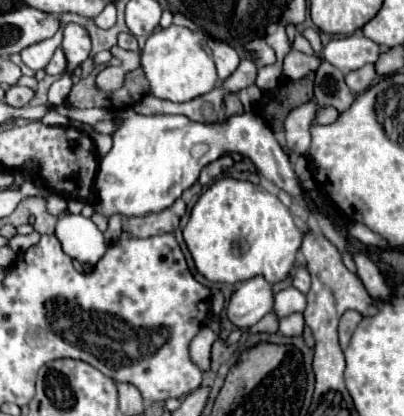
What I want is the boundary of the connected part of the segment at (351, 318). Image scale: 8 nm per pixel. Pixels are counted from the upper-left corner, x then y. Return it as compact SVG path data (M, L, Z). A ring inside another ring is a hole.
M346 311L346 313L342 315L342 319L340 319L340 329L338 329L342 349L346 349L346 345L348 345L350 337L352 337L352 333L354 333L354 329L358 327L360 321L362 321L362 315L360 315L358 311Z

